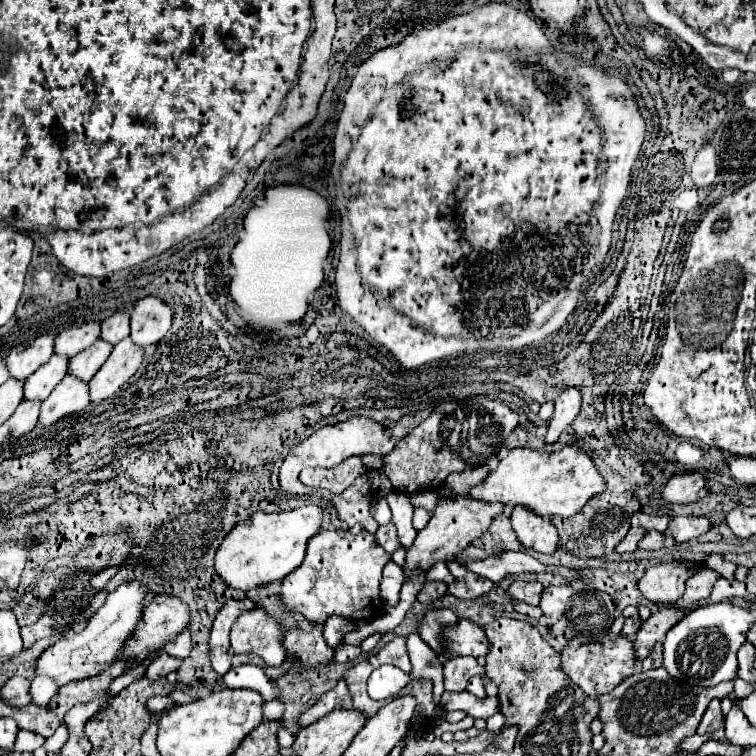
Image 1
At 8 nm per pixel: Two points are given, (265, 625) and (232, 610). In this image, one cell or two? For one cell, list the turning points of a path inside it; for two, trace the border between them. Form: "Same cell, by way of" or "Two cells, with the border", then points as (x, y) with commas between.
Two cells, with the border (234, 655), (230, 643), (231, 628), (241, 614), (251, 611), (257, 606)

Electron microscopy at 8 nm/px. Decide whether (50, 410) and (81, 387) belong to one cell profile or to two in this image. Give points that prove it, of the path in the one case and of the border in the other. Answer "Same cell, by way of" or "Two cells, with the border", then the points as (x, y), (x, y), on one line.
Same cell, by way of (66, 400)

